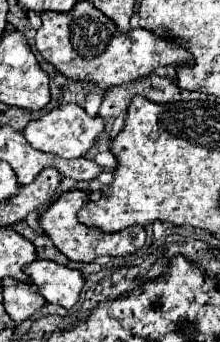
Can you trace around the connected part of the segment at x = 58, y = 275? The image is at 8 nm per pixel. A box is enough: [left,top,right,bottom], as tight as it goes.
[24,259,84,309]

